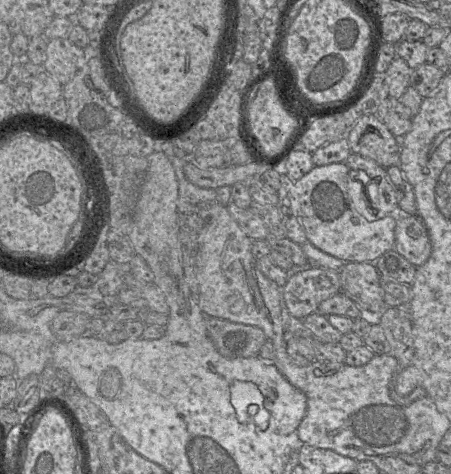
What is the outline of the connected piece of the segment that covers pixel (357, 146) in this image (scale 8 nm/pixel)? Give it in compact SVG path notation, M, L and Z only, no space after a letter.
M365 114L345 137L352 153L371 159L384 168L399 166L401 147L376 114Z

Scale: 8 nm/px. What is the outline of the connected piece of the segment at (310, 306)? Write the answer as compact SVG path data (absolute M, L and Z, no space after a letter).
M317 266L295 267L290 273L285 285L282 287L282 297L287 312L296 319L304 319L306 316L318 311L319 304L339 293L339 270L332 270Z

